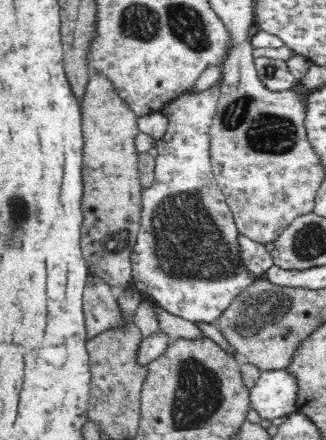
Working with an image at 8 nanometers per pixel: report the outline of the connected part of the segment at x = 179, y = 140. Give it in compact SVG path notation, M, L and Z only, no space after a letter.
M217 84L207 87L206 89L189 89L188 91L178 94L176 97L169 99L162 106L160 113L167 119L167 126L161 140L155 142L154 147L157 149L156 165L154 168L154 181L149 188L144 188L141 194L141 228L137 238L137 244L131 252L132 273L136 282L139 294L143 294L147 300L155 302L160 308L166 310L173 316L180 316L191 323L206 323L214 325L223 311L229 306L229 303L241 291L245 290L256 279L264 278L266 272L274 265L269 250L265 243L254 241L252 238L238 232L235 219L231 214L229 205L226 203L224 194L216 183L212 164L210 161L210 126L216 113L216 106L220 97L220 88Z

